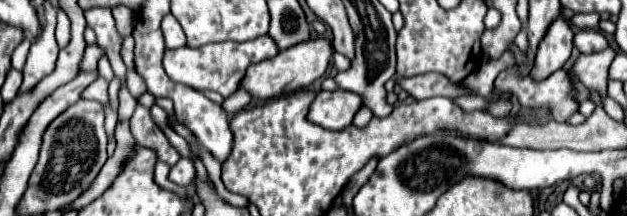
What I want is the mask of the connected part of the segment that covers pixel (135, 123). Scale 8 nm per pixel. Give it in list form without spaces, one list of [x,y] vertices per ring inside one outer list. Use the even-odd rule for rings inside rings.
[[[137,105],[129,125],[131,125],[131,135],[133,135],[137,147],[149,147],[149,149],[157,151],[157,159],[167,165],[175,165],[179,161],[177,151],[173,151],[173,147],[169,145],[163,131],[153,123],[149,109]]]

